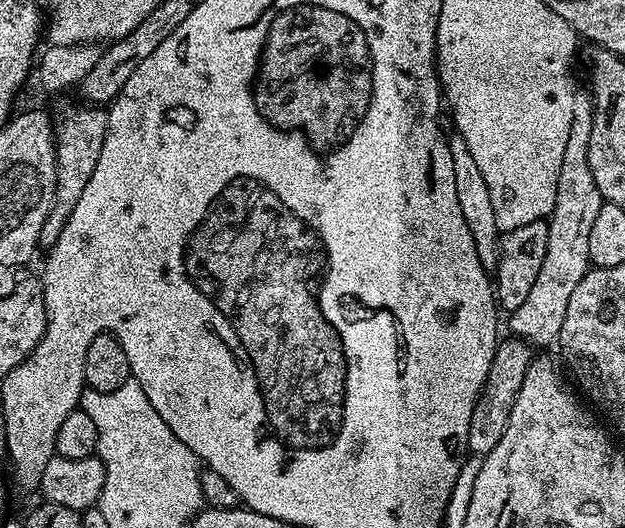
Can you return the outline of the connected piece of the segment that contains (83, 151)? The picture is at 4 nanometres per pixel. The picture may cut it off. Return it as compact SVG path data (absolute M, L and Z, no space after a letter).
M90 104L67 105L53 121L55 130L55 194L49 207L49 215L45 215L45 223L41 227L39 244L49 247L57 243L57 235L61 235L61 227L73 215L73 207L77 207L77 199L81 199L81 191L85 191L85 183L93 179L93 167L97 167L97 159L101 159L101 143L105 143L107 130L107 109L92 107Z

